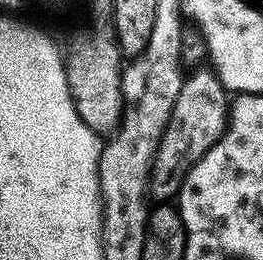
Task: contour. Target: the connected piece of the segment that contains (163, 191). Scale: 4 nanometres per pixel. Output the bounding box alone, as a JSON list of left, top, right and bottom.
[148,69,231,196]

